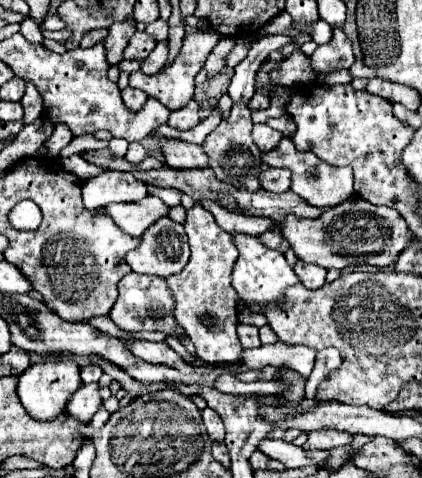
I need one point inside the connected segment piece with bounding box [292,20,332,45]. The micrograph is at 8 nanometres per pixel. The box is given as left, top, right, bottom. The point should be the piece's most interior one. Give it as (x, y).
(321, 33)

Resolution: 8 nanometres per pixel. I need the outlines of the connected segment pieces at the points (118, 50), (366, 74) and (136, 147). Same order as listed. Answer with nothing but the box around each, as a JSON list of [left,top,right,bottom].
[[104,18,136,66],[348,62,376,78],[124,142,148,164]]

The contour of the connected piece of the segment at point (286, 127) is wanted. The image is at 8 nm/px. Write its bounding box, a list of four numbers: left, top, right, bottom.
[268,114,296,136]

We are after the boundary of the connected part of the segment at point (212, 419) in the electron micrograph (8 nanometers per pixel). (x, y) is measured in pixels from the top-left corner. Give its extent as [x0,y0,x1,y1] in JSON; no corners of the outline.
[202,408,224,442]

